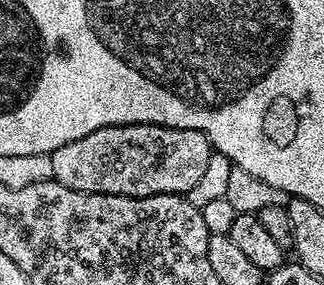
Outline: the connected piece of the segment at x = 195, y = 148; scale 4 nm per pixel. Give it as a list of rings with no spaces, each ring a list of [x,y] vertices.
[[[150,123],[105,126],[53,151],[52,175],[57,183],[69,189],[92,195],[129,196],[136,199],[145,196],[187,195],[203,177],[212,154],[209,138],[199,130],[175,129]]]

